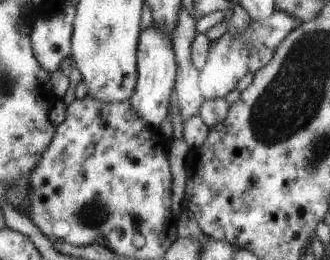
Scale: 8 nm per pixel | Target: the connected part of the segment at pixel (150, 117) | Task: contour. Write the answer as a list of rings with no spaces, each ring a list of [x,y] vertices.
[[[153,24],[148,29],[142,29],[142,33],[140,33],[137,57],[136,88],[128,101],[130,107],[136,111],[136,117],[140,121],[144,121],[146,127],[156,130],[169,115],[169,100],[177,75],[175,52],[166,33]]]

